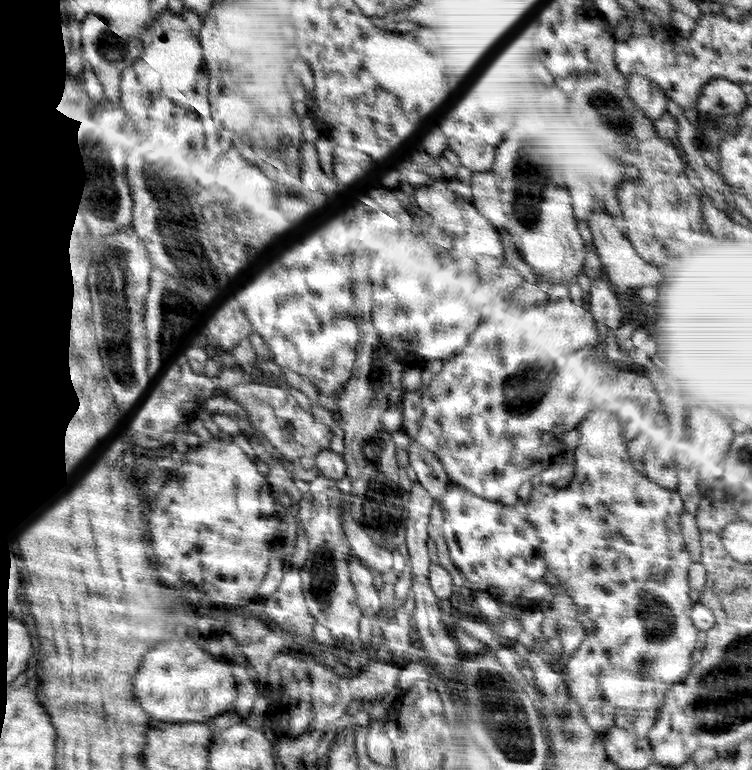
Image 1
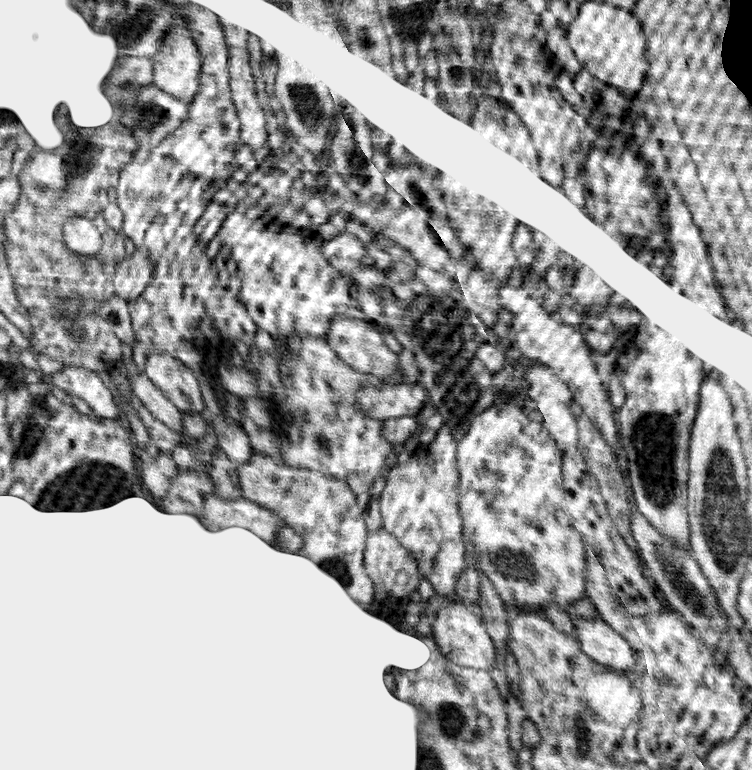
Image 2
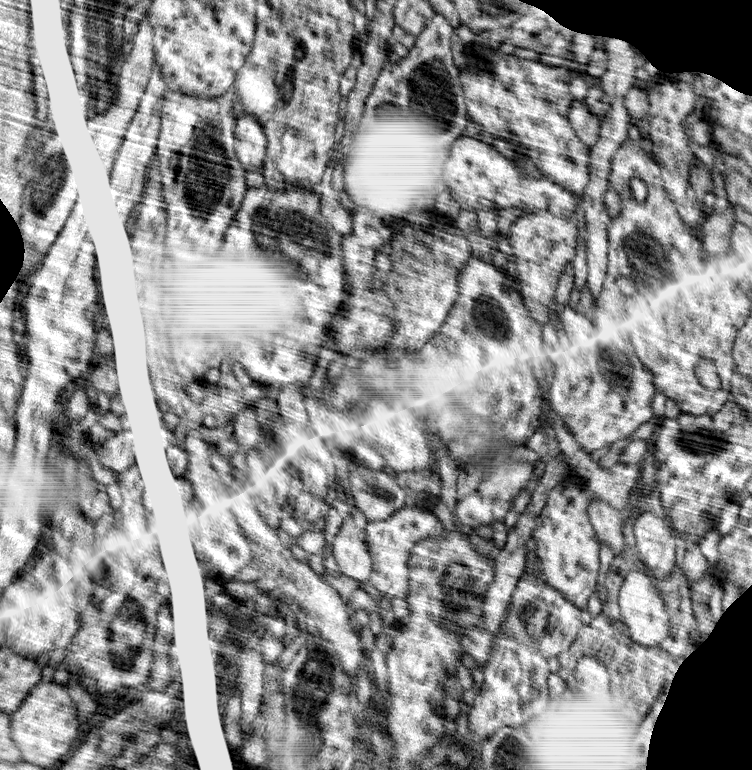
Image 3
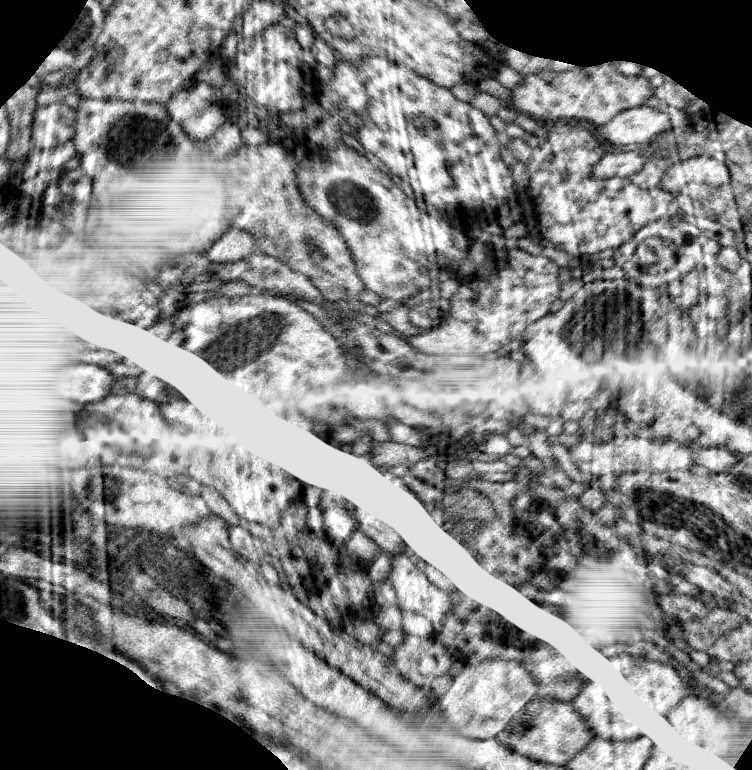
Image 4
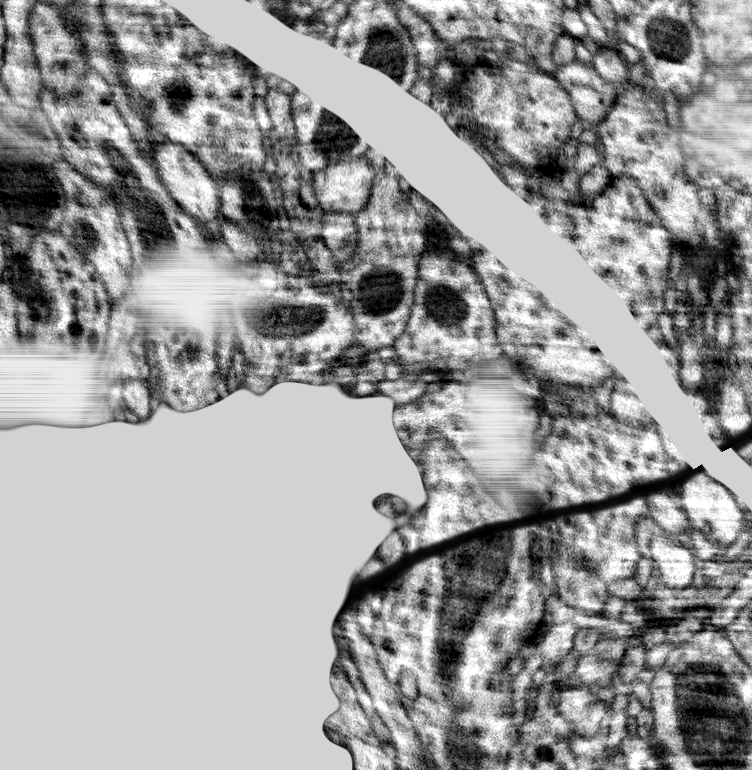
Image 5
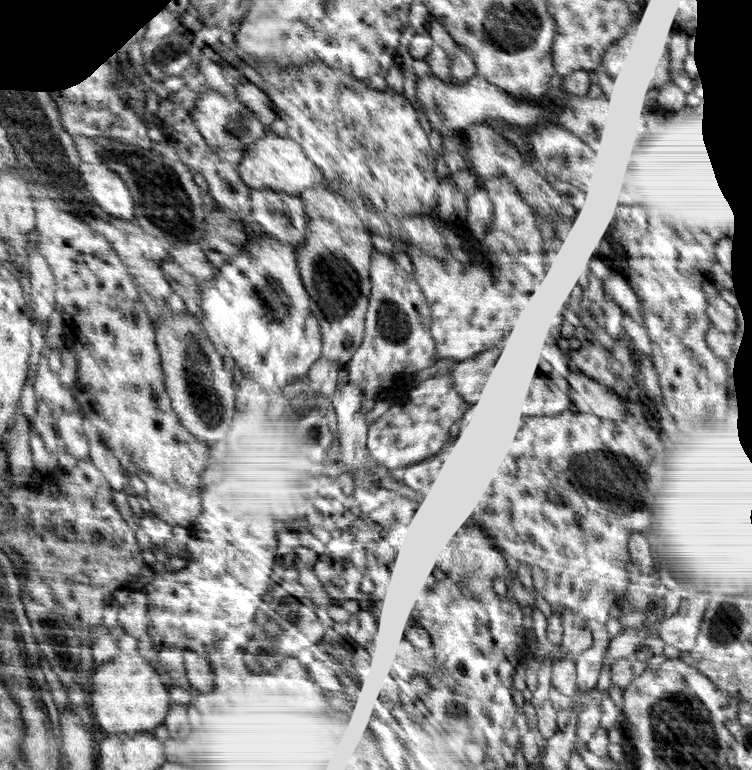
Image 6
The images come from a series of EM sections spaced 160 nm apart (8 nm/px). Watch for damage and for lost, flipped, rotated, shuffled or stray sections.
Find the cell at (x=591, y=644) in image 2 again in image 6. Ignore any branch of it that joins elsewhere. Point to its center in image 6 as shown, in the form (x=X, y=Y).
(x=104, y=183)

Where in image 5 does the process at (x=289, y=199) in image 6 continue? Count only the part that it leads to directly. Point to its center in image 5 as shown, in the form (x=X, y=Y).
(x=343, y=240)

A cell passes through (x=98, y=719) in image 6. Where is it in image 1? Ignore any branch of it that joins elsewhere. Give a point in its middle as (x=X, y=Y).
(x=183, y=684)

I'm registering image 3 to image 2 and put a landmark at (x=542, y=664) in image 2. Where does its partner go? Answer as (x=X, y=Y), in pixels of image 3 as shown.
(x=299, y=136)

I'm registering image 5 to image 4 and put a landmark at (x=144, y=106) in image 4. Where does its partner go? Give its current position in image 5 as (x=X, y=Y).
(x=411, y=7)

